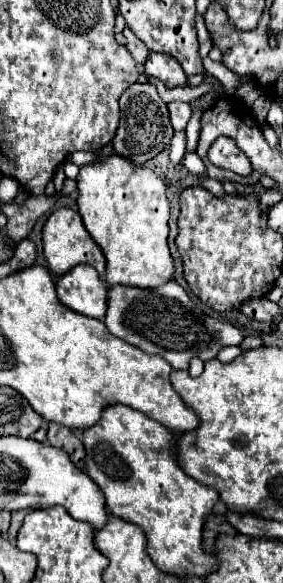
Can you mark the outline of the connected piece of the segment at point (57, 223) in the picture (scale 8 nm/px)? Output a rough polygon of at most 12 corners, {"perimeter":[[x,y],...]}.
{"perimeter":[[59,208],[43,226],[43,252],[59,276],[105,256],[77,210]]}

